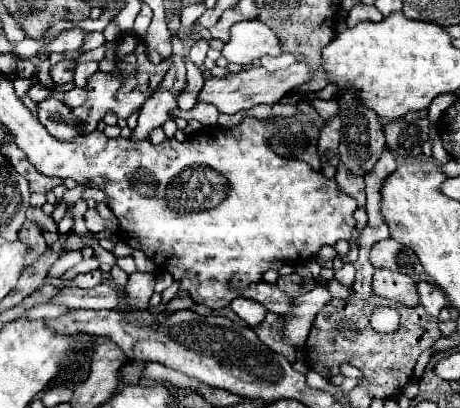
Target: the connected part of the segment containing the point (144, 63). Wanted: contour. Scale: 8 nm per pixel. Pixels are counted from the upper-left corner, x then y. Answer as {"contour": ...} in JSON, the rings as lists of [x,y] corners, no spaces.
{"contour":[[[122,34],[120,36],[120,46],[118,46],[118,56],[116,56],[116,72],[106,74],[106,72],[96,72],[88,78],[88,98],[82,106],[74,108],[78,118],[84,118],[84,130],[92,132],[92,124],[98,124],[108,110],[116,112],[120,118],[128,118],[134,112],[140,110],[140,106],[158,90],[164,74],[168,72],[168,60],[162,64],[152,64],[146,56],[146,46],[144,42],[134,36],[134,34]]]}

